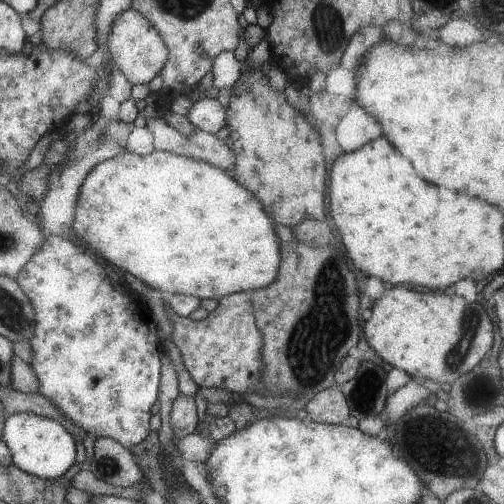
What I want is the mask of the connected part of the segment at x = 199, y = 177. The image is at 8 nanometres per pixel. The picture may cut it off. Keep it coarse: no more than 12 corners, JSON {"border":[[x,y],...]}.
{"border":[[95,164],[71,230],[164,296],[277,278],[280,239],[230,170]]}

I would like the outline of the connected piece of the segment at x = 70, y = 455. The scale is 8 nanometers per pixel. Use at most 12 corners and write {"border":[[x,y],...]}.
{"border":[[31,412],[4,422],[11,464],[39,479],[75,461],[73,437]]}

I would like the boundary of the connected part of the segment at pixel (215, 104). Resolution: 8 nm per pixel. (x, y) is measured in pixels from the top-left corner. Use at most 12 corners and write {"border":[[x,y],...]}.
{"border":[[215,98],[193,102],[186,118],[211,135],[226,126],[225,110]]}

